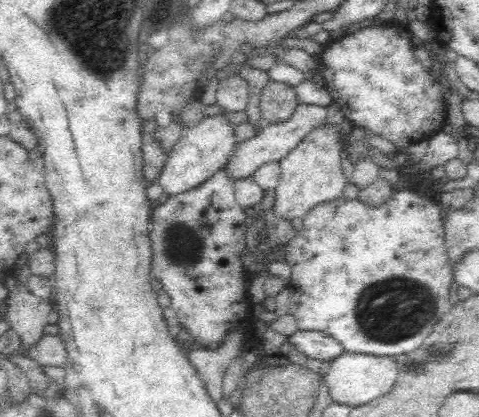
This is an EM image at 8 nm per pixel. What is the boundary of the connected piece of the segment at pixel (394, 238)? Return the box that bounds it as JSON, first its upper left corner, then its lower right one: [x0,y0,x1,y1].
[283,189,453,358]

